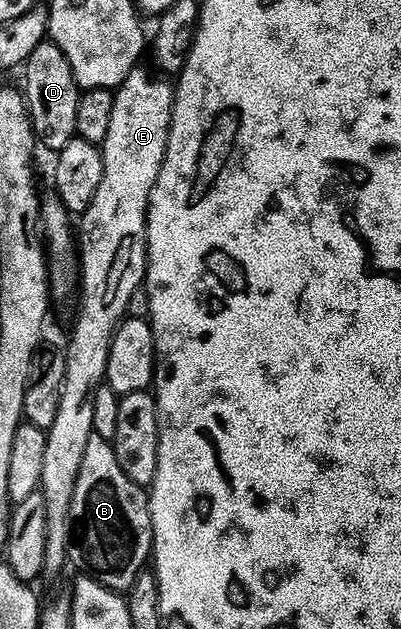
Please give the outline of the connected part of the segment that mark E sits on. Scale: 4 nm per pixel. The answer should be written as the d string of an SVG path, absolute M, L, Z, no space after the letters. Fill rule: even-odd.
M137 67L132 73L129 74L128 78L121 84L119 88L115 90L115 97L112 107L111 126L108 128L108 137L105 138L103 144L101 144L100 150L104 157L104 178L100 183L99 189L96 191L96 197L93 198L93 205L85 212L79 220L80 229L78 225L78 244L79 244L79 262L80 262L80 309L78 311L78 317L74 325L74 331L70 337L69 345L66 345L66 361L65 361L65 373L64 385L62 386L62 392L60 393L60 413L56 413L56 421L52 421L50 430L46 432L47 449L44 454L44 463L42 471L42 482L40 486L40 497L46 502L46 515L44 515L44 522L46 524L46 564L45 570L47 572L58 571L65 563L68 563L68 556L72 551L72 544L70 541L70 502L72 501L72 493L76 489L76 477L80 473L80 461L84 461L84 449L88 445L88 441L96 433L96 427L94 427L94 394L98 391L98 386L101 388L106 382L106 371L108 353L110 352L110 343L113 339L113 335L118 328L118 324L127 316L128 308L131 301L137 293L141 290L141 287L145 284L146 279L146 267L147 267L147 213L150 208L150 199L152 189L155 188L156 178L160 175L160 169L163 167L164 157L167 153L167 139L170 136L171 127L171 114L174 111L174 92L175 88L173 84L168 82L165 78L158 79L156 77L150 78L149 73L144 70L144 67Z

